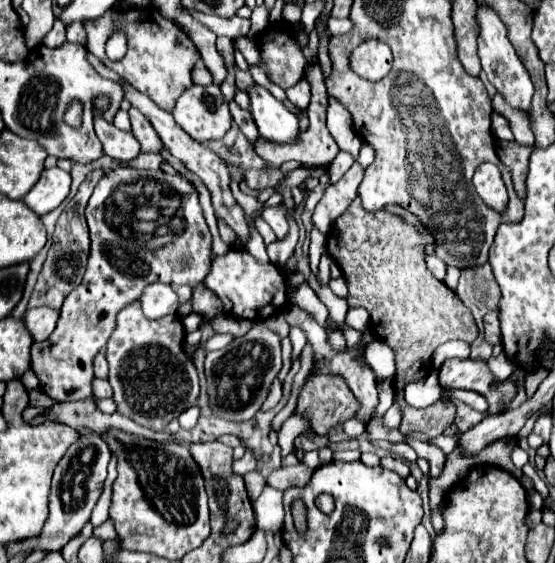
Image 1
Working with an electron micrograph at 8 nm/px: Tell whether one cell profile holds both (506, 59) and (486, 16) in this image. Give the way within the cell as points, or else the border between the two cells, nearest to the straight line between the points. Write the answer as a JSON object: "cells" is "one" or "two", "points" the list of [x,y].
{"cells":"one","points":[[488,40]]}

